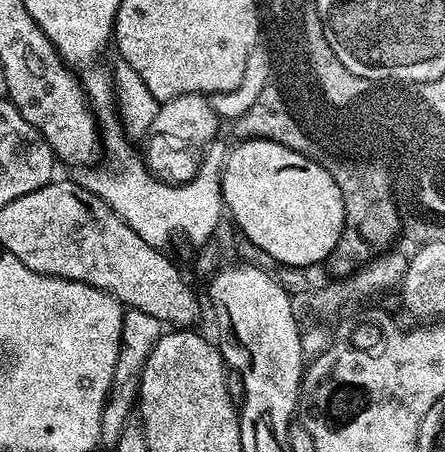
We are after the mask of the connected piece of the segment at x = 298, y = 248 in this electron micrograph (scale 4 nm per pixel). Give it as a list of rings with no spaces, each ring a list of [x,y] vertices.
[[[252,138],[229,149],[220,187],[237,231],[265,255],[287,266],[323,263],[345,227],[343,196],[334,176],[314,160],[270,138]]]

